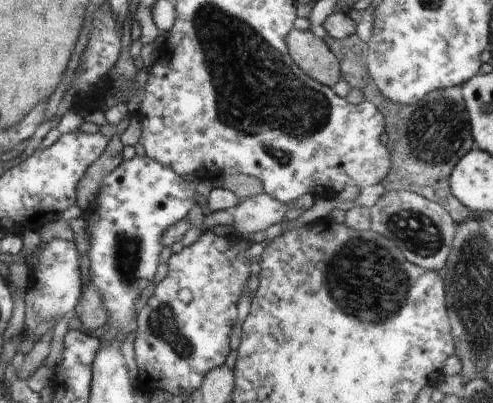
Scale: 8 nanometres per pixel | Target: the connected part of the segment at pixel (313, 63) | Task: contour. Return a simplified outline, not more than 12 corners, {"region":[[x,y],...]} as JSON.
{"region":[[292,28],[289,52],[313,80],[332,87],[343,79],[328,43]]}

